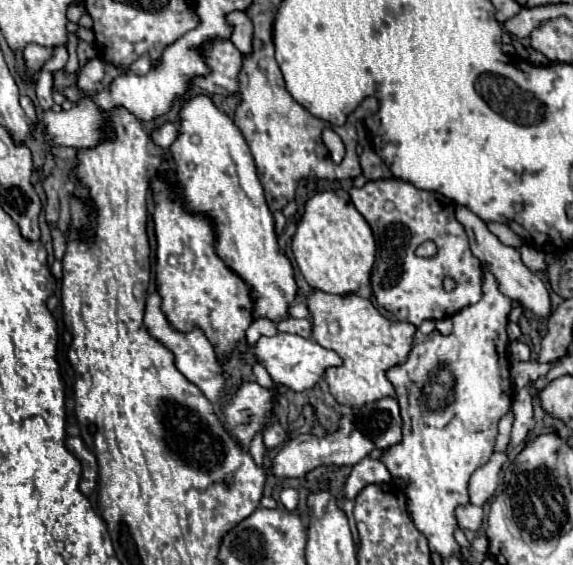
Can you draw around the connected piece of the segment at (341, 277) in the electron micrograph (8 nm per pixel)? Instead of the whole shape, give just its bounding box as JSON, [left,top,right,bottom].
[293,190,375,294]

